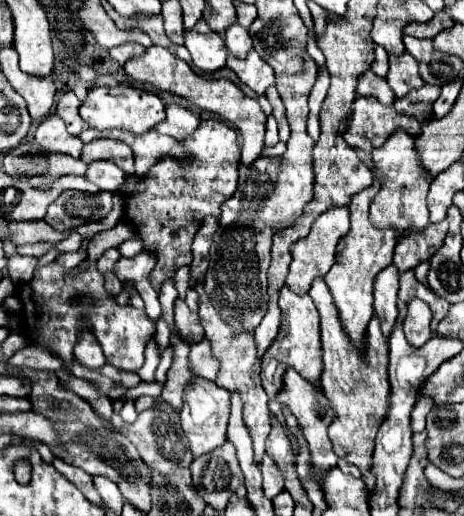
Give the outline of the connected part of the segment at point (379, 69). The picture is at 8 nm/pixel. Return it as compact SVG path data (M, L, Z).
M375 45L375 63L371 63L371 71L379 77L387 75L387 51L383 51L379 45Z

